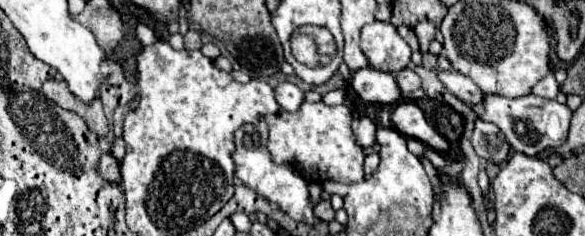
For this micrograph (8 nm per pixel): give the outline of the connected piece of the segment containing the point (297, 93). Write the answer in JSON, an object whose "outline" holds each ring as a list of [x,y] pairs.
{"outline":[[[283,81],[275,87],[275,99],[285,111],[297,111],[303,101],[303,91],[295,83]]]}

